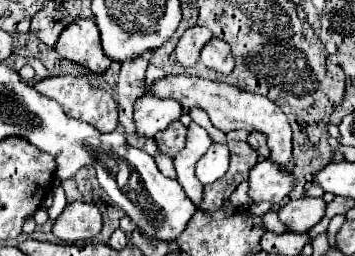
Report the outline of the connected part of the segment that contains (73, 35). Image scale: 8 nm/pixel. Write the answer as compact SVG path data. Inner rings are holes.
M75 20L59 36L55 50L61 58L71 58L93 72L105 72L111 60L103 54L99 30L93 20Z

